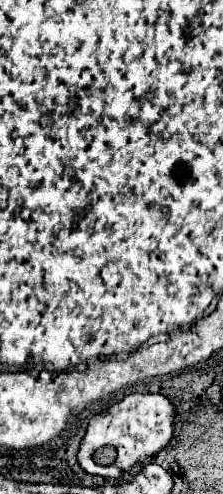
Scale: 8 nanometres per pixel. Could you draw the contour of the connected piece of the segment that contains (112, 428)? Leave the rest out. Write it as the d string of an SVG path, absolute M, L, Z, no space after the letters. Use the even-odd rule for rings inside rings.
M129 394L117 404L109 406L107 412L97 414L89 420L85 436L79 444L77 462L87 474L103 476L103 478L119 478L131 466L135 466L143 456L153 456L163 450L173 434L173 420L175 420L173 404L161 394ZM103 444L111 444L117 450L115 464L99 466L93 462L93 452Z

